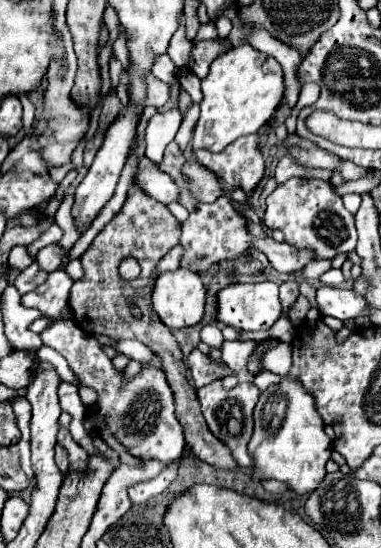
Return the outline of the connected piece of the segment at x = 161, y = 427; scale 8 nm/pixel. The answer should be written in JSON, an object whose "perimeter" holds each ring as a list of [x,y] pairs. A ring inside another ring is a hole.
{"perimeter":[[[61,319],[53,321],[43,333],[41,341],[47,347],[53,347],[57,353],[61,353],[69,367],[77,373],[81,385],[93,387],[99,393],[97,403],[91,405],[83,425],[87,431],[93,431],[101,419],[109,423],[109,429],[115,433],[115,437],[129,447],[129,453],[133,457],[143,459],[159,459],[163,463],[175,461],[181,457],[185,439],[183,429],[179,421],[175,419],[173,411],[173,393],[167,385],[165,373],[153,365],[143,367],[139,375],[135,375],[131,381],[125,381],[123,373],[115,371],[111,365],[111,359],[105,355],[103,347],[89,335],[85,335],[73,319]]]}

